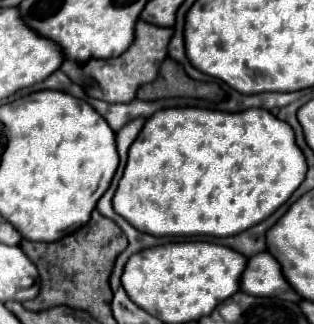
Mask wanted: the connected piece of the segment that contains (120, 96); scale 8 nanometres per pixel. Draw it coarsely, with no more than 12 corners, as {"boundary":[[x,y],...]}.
{"boundary":[[139,20],[121,56],[59,70],[89,98],[131,102],[157,78],[173,28]]}

